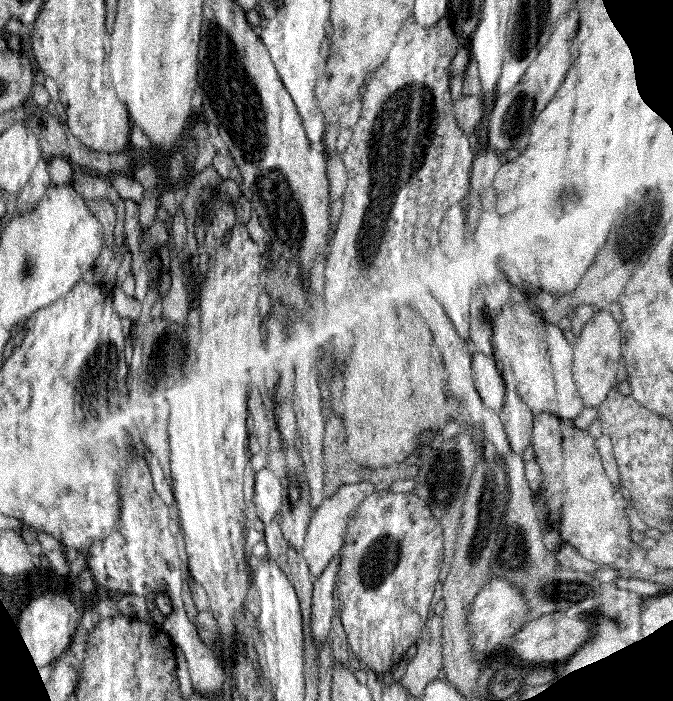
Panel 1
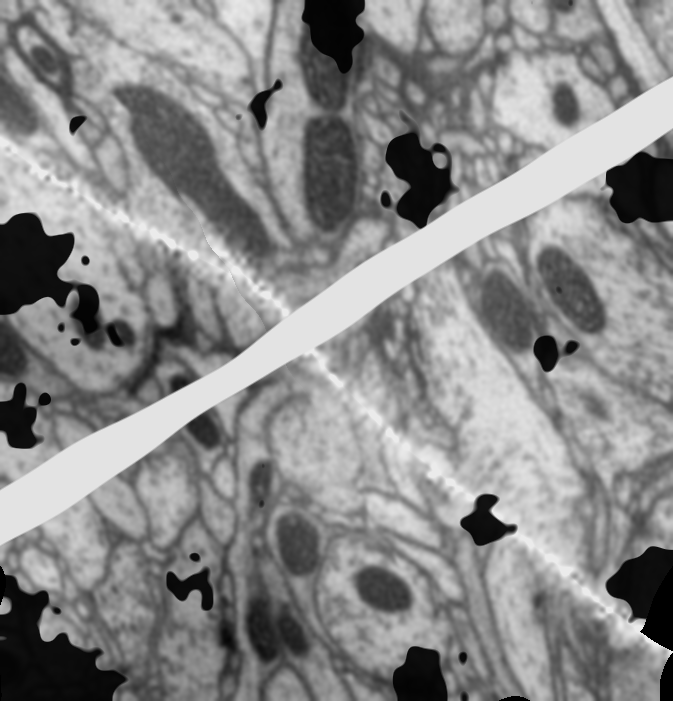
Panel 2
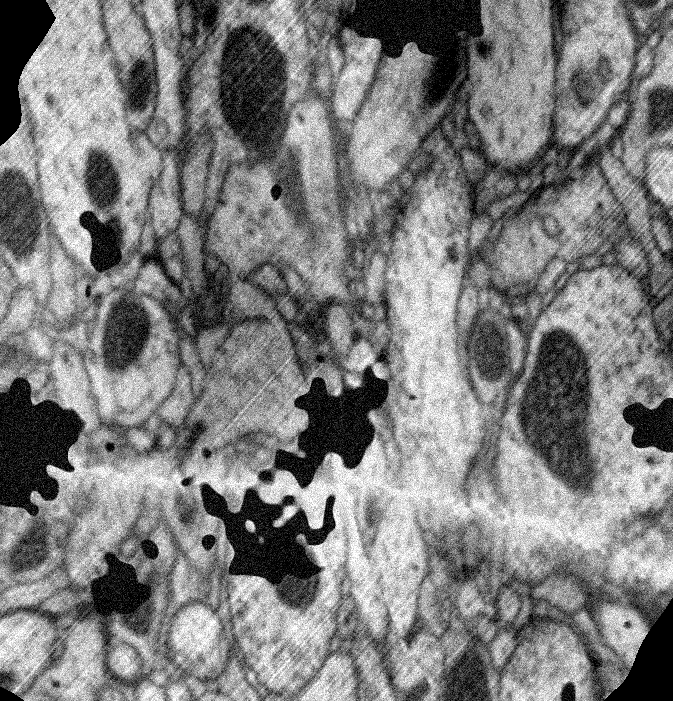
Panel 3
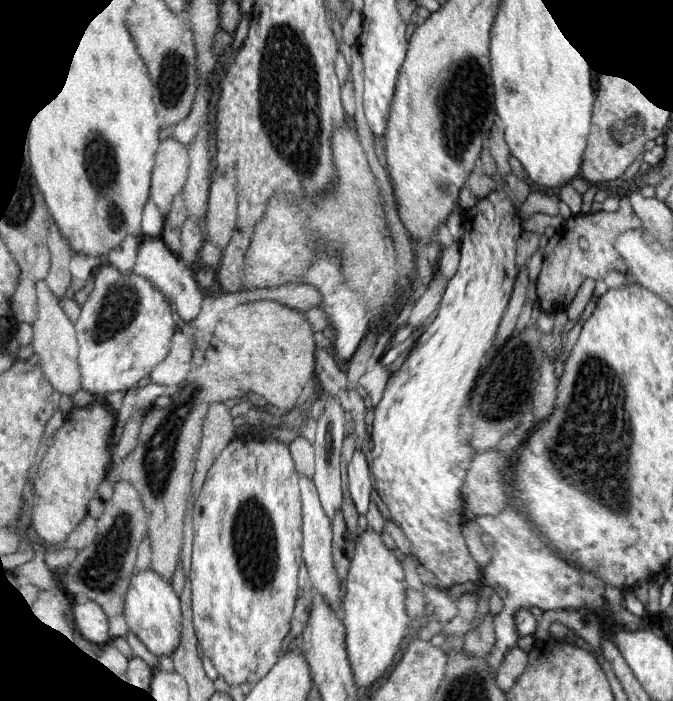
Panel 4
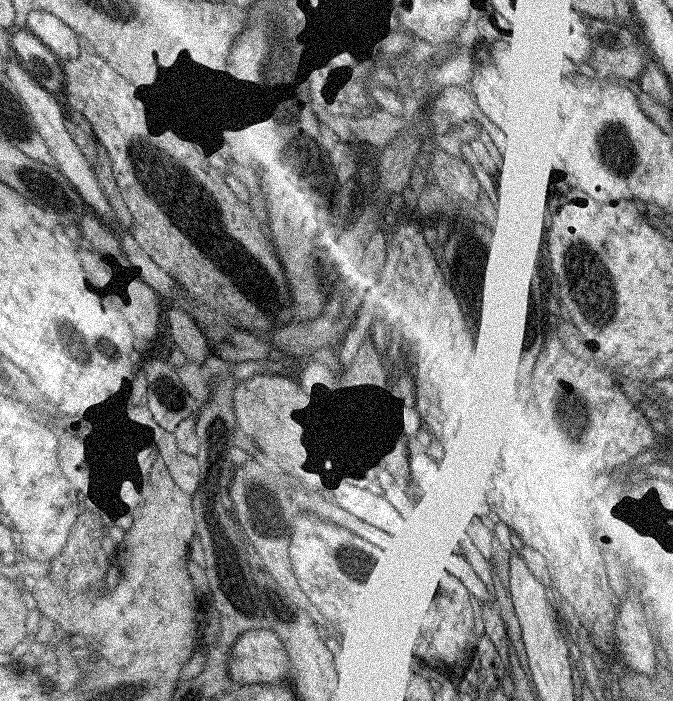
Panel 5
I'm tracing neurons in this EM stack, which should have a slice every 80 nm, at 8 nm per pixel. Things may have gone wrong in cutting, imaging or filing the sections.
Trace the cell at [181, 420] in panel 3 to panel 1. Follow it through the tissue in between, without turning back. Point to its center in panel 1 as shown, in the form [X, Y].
[491, 386]

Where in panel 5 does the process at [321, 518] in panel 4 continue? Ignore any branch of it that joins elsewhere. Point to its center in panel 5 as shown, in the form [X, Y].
[374, 510]

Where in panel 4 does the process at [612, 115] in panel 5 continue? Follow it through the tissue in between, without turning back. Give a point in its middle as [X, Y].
[657, 268]

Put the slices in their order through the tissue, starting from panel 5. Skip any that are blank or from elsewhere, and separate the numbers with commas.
5, 2, 1, 4, 3

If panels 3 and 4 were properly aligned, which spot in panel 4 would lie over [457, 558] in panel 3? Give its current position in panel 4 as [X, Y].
[445, 573]

